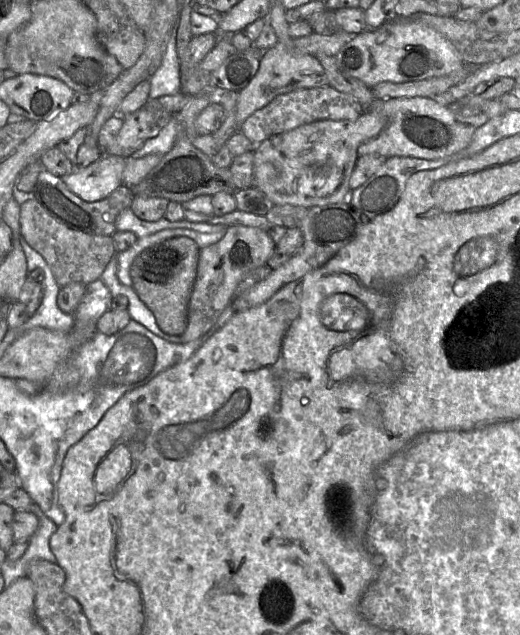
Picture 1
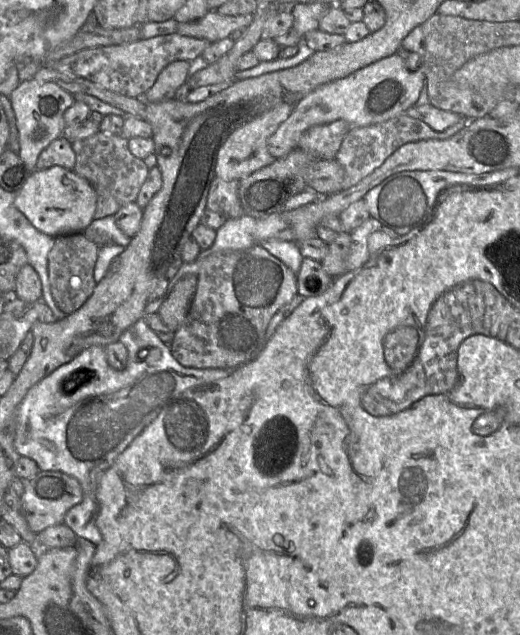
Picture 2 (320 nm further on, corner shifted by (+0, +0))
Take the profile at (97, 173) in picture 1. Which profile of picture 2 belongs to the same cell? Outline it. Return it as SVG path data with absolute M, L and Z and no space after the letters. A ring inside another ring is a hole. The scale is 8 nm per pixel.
M60 166L34 170L14 199L15 207L31 224L52 237L82 233L95 219L96 203L97 194L92 185L74 171Z

